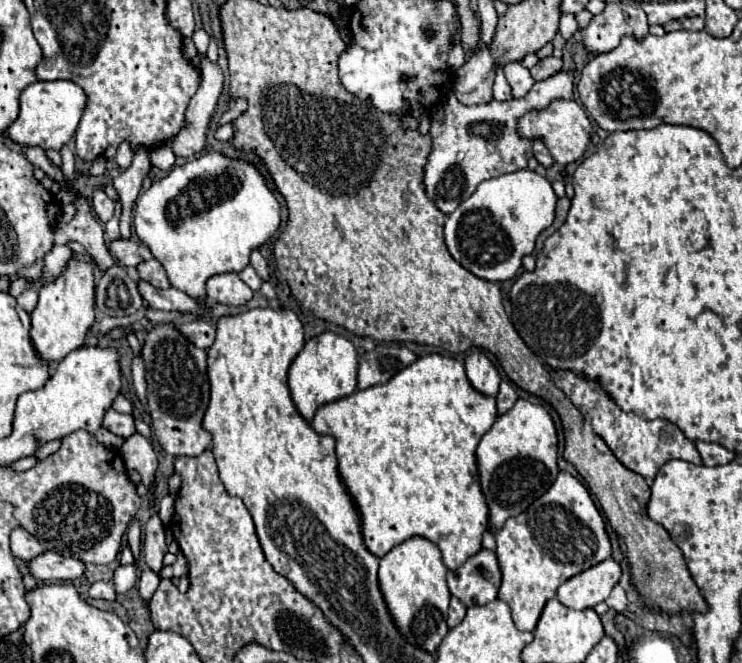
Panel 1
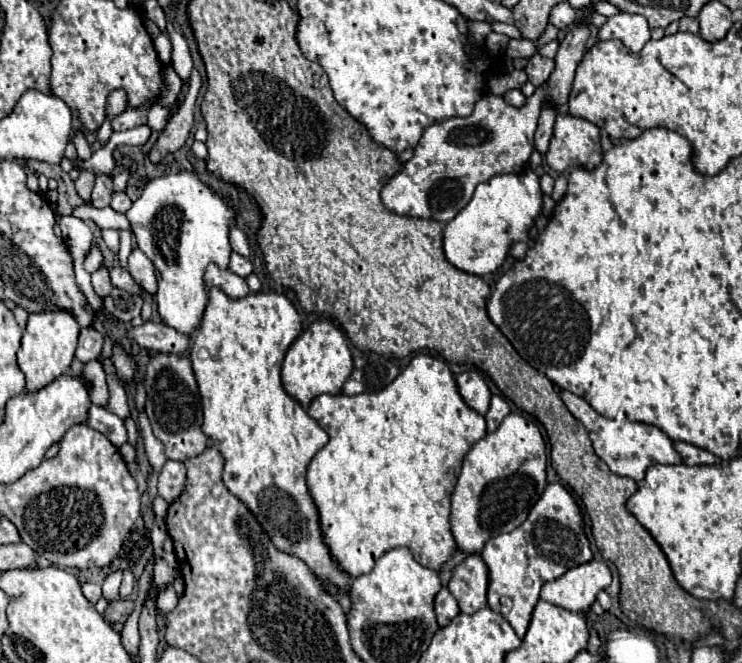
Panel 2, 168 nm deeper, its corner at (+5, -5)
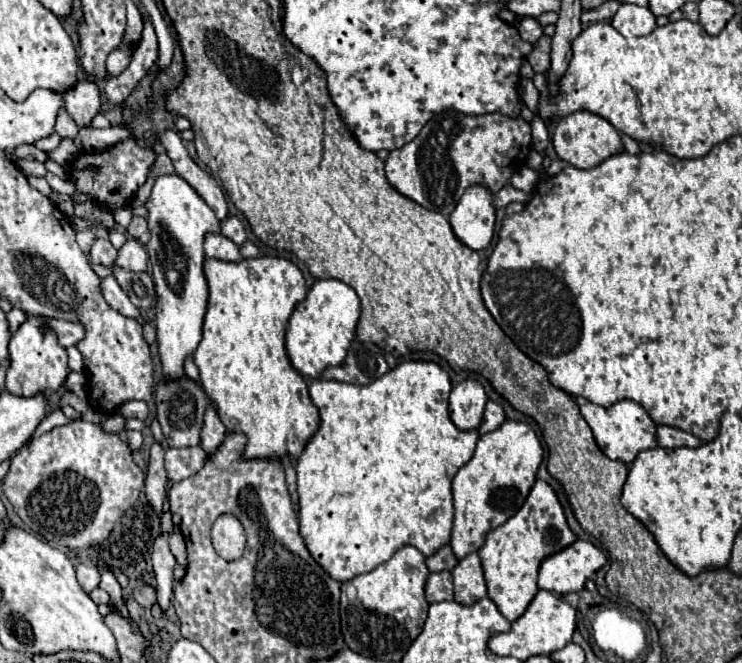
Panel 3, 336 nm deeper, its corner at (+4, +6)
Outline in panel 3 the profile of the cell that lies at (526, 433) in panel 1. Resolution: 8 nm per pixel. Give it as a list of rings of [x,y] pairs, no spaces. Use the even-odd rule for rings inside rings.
[[[505,419],[495,431],[485,433],[477,441],[477,449],[453,479],[453,533],[451,547],[459,559],[477,551],[485,535],[513,517],[525,503],[543,461],[543,447],[535,431],[525,421]]]

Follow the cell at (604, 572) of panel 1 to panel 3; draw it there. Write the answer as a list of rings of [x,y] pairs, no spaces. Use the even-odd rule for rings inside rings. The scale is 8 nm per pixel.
[[[577,539],[567,549],[547,557],[539,569],[539,589],[559,595],[577,593],[585,587],[593,573],[607,563],[607,557],[589,541]]]

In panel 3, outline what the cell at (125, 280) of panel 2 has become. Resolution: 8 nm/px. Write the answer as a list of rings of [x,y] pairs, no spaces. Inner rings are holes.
[[[99,237],[91,249],[93,253],[93,261],[105,267],[115,267],[117,261],[117,249],[111,245],[111,241],[107,237]]]

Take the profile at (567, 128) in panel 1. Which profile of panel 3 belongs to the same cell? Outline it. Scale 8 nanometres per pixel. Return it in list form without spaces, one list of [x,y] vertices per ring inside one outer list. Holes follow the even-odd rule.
[[[577,111],[567,117],[561,117],[555,125],[553,147],[555,147],[555,153],[559,159],[563,159],[579,169],[591,169],[623,149],[617,129],[609,121],[605,121],[603,117],[589,113],[589,111]]]

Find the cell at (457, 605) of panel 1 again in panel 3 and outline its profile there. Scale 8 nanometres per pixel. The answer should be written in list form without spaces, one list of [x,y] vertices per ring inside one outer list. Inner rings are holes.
[[[449,571],[431,573],[425,585],[425,597],[429,603],[441,603],[453,599],[453,579]]]

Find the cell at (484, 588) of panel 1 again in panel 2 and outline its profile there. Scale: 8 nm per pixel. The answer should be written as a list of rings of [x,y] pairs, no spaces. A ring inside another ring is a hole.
[[[472,554],[462,564],[458,564],[452,572],[452,578],[448,580],[448,590],[464,614],[474,614],[486,606],[486,588],[488,568],[480,554]]]

